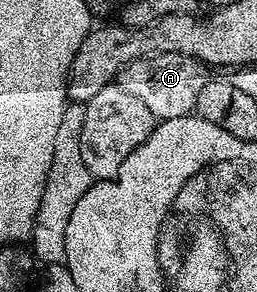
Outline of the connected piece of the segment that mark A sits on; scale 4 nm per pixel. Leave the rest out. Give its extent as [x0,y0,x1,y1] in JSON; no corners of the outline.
[118,54,209,120]

